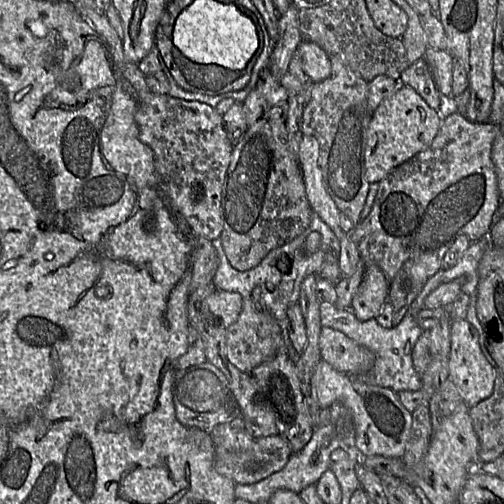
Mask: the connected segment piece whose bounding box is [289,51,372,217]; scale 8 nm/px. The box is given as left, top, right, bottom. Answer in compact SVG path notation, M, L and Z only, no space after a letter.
M298 51L290 61L289 72L302 83L309 95L300 130L319 143L319 167L325 189L341 213L359 217L370 188L364 163L367 128L372 117L368 106L368 83L339 58L329 58L331 75L321 82L314 83L304 72Z

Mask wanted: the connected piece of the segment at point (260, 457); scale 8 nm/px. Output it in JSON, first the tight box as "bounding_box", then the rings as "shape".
{"bounding_box":[214,435,291,484],"shape":[[[280,435],[260,437],[255,440],[253,448],[245,453],[235,454],[221,447],[215,448],[214,467],[235,484],[254,484],[283,469],[291,454],[291,447]]]}

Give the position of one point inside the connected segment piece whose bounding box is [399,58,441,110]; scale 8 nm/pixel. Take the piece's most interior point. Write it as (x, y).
(418, 75)

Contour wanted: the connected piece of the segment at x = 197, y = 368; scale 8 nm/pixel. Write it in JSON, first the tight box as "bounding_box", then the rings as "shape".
{"bounding_box":[172,361,241,432],"shape":[[[208,361],[176,370],[172,385],[173,402],[178,421],[188,428],[210,432],[220,424],[241,415],[225,374]]]}

